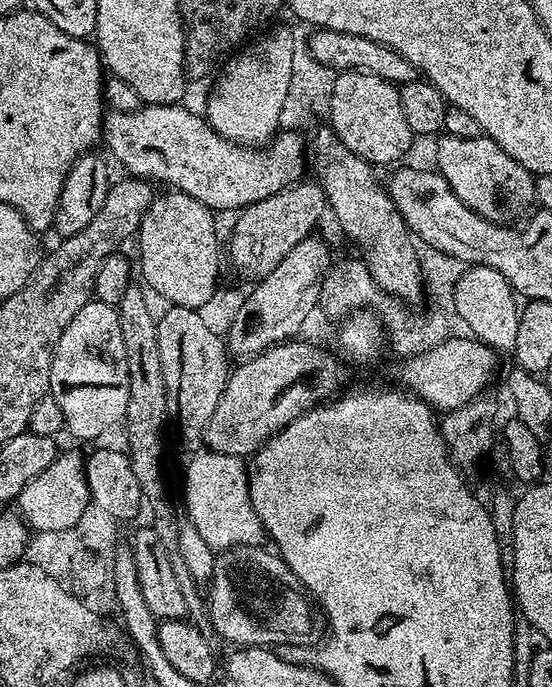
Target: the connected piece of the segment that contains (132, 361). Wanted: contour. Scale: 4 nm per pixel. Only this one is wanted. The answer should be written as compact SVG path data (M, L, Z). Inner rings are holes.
M131 284L117 304L119 326L122 331L122 342L126 348L127 372L130 374L130 397L127 398L127 410L124 419L126 426L126 451L131 458L133 473L137 475L139 486L142 487L145 505L152 516L148 520L149 527L162 539L162 544L171 553L173 573L177 577L178 586L184 596L187 606L187 619L193 623L210 647L217 649L222 640L214 630L213 620L210 618L207 597L201 585L190 574L186 562L179 552L177 536L180 533L179 522L174 512L174 506L168 496L168 488L162 468L162 428L169 421L168 399L166 398L165 379L162 375L162 362L159 357L157 317L152 316L145 294Z

